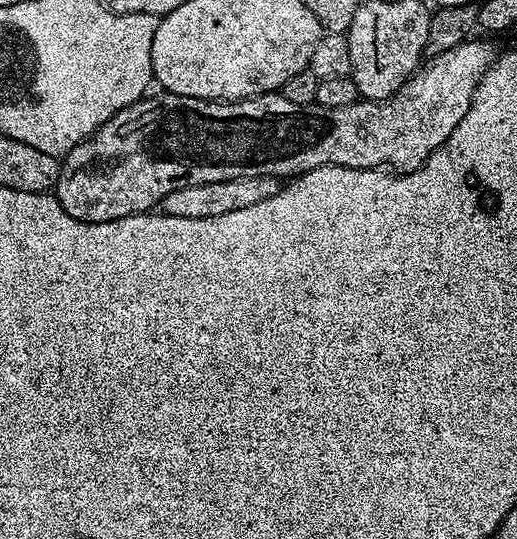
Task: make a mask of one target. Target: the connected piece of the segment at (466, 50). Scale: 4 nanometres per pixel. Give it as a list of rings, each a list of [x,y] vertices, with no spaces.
[[[472,37],[460,47],[445,49],[445,53],[430,56],[419,70],[405,81],[405,85],[401,85],[401,89],[396,95],[390,95],[388,99],[382,101],[360,101],[353,105],[344,105],[341,109],[325,109],[316,102],[309,105],[293,105],[293,101],[285,101],[285,97],[281,93],[255,95],[252,99],[230,101],[194,99],[166,93],[161,97],[144,97],[139,102],[118,111],[109,121],[105,121],[105,125],[97,128],[88,139],[78,143],[68,155],[62,156],[59,180],[55,183],[53,194],[58,206],[63,207],[65,213],[69,213],[69,217],[77,217],[77,221],[86,223],[100,223],[150,212],[152,209],[158,208],[164,197],[173,193],[173,189],[185,189],[185,185],[205,185],[209,181],[233,181],[233,177],[257,177],[258,175],[294,177],[318,167],[352,167],[362,171],[390,169],[396,175],[408,175],[410,171],[417,170],[422,163],[425,163],[427,158],[447,140],[449,133],[453,133],[453,129],[457,129],[457,125],[461,125],[461,117],[465,117],[465,113],[469,113],[473,93],[477,89],[481,77],[485,77],[485,73],[495,64],[496,58],[497,50],[495,51],[493,44],[486,43],[485,40],[478,39],[478,37]]]

